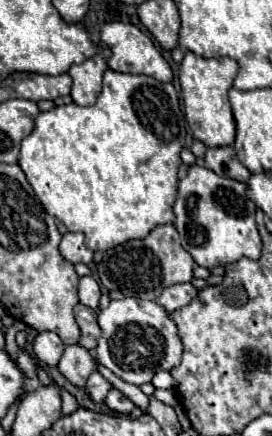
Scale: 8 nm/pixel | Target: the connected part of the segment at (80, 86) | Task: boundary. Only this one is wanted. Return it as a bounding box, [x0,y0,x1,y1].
[68,47,110,105]

